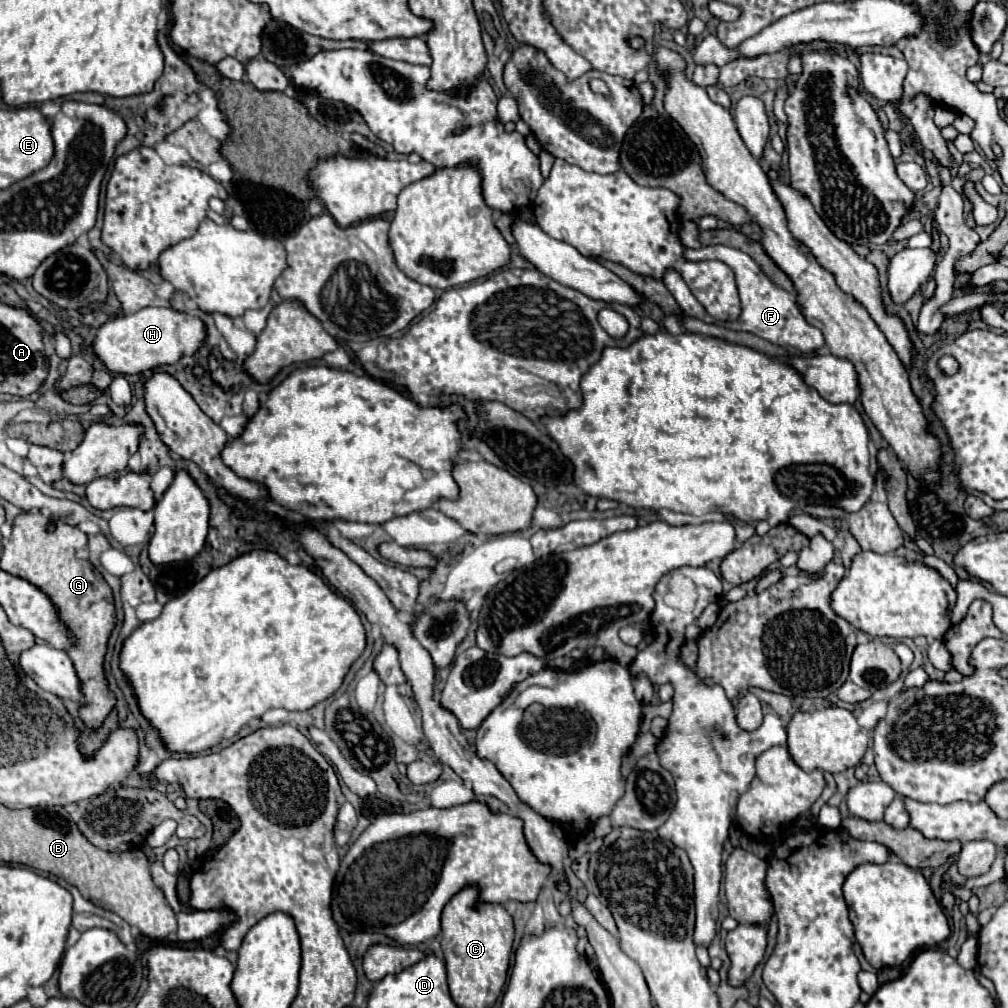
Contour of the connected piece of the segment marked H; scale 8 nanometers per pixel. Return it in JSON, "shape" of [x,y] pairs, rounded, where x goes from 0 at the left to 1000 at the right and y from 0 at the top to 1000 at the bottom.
{"shape":[[[141,306],[135,312],[107,317],[97,325],[93,351],[103,363],[117,371],[141,371],[151,365],[175,361],[181,353],[190,353],[204,341],[204,321],[185,310],[173,306]]]}

